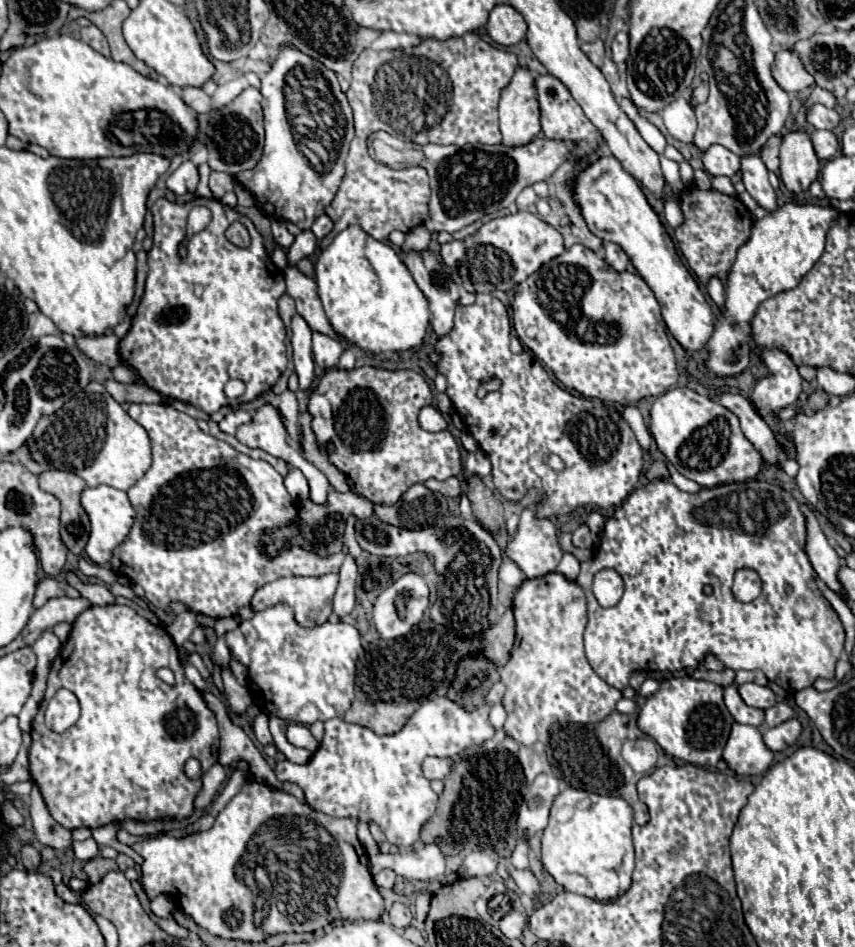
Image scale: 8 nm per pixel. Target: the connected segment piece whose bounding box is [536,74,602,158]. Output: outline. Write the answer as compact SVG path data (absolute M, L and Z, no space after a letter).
M544 74L544 76L536 76L536 90L538 90L538 100L540 100L540 110L542 110L540 122L542 122L544 136L554 138L554 140L574 140L576 158L584 158L586 154L592 154L598 148L598 142L602 140L602 136L598 134L596 126L586 118L586 114L582 112L578 102L572 98L568 88L558 78Z

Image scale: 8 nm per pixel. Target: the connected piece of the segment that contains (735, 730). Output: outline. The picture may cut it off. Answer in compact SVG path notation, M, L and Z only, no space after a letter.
M734 722L730 738L724 748L724 760L728 766L742 776L764 774L772 764L774 752L764 744L762 734L756 726Z

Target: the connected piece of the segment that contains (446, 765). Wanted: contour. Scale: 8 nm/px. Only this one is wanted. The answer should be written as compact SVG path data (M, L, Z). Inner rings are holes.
M426 758L424 760L424 776L434 780L434 778L446 778L452 768L452 758Z

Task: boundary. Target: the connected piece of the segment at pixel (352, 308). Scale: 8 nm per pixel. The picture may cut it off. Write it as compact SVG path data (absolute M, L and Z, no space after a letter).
M348 226L320 252L316 284L332 328L364 354L400 352L422 344L430 324L428 298L392 246L378 242L360 226Z

